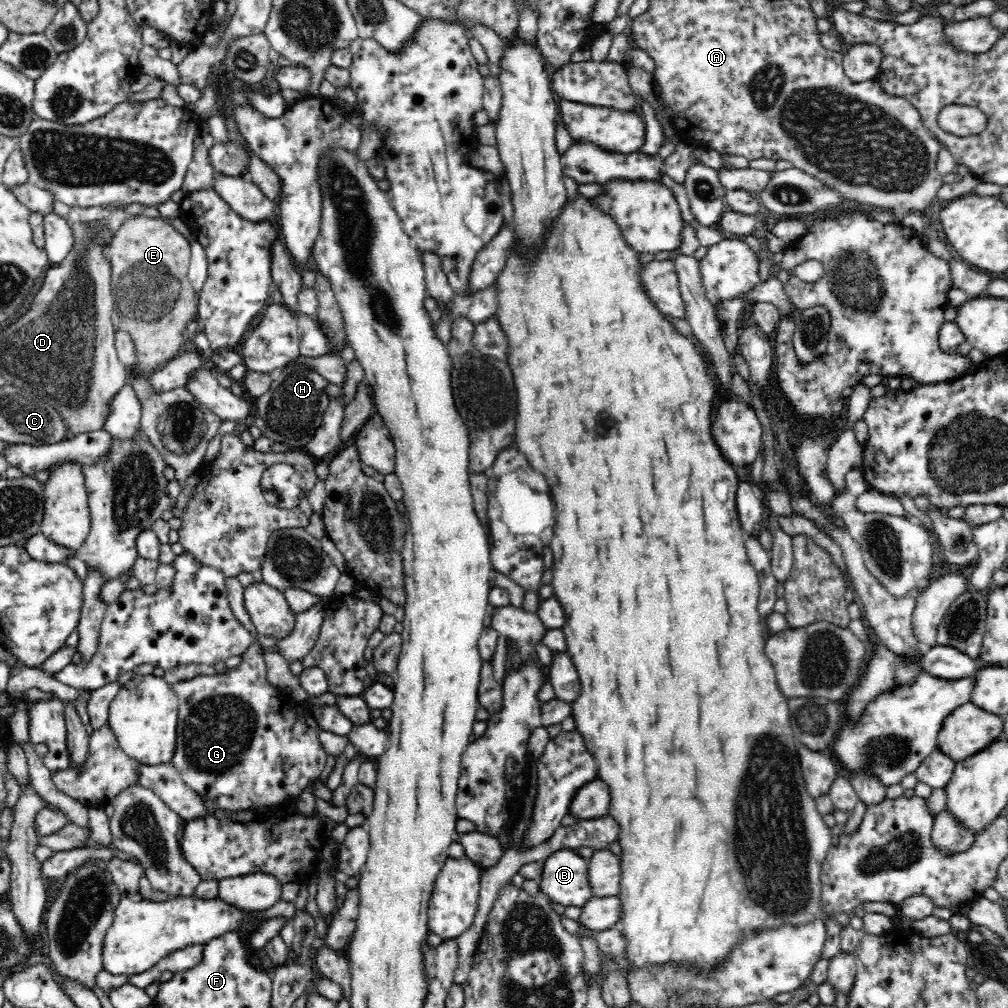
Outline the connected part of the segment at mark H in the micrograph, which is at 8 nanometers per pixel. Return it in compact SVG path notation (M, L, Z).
M294 363L272 371L270 375L273 379L270 390L255 401L257 414L266 423L263 436L268 437L273 443L280 442L291 450L301 450L321 427L324 412L331 398L326 393L326 386L331 382L322 377L318 371Z

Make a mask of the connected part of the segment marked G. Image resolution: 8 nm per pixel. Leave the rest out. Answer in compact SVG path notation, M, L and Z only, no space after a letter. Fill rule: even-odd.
M252 643L244 654L241 654L242 661L237 667L233 669L226 669L224 673L214 673L211 675L200 675L188 680L175 682L171 685L172 690L176 693L179 702L179 719L177 722L177 739L175 746L174 758L172 758L172 765L178 772L182 781L193 790L198 791L201 796L205 796L216 807L222 810L234 813L238 810L254 810L261 807L270 807L272 809L277 807L285 807L291 812L295 810L295 800L304 792L304 788L312 781L318 780L329 770L331 764L331 757L328 756L324 750L320 739L318 738L317 728L311 727L304 723L304 720L297 718L294 714L294 704L282 704L282 690L271 685L266 679L266 660L262 655L262 646L260 643Z

